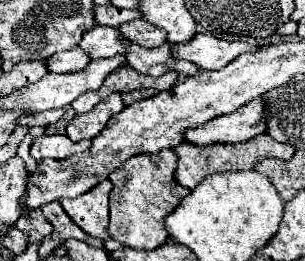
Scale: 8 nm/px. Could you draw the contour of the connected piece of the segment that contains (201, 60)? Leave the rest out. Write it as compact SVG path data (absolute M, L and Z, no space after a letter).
M196 33L192 41L172 47L174 59L186 59L194 63L198 69L222 69L230 61L234 61L238 55L246 51L254 51L256 47L250 43L238 43L238 41L222 41L212 35Z

